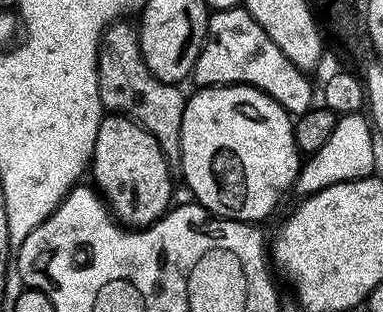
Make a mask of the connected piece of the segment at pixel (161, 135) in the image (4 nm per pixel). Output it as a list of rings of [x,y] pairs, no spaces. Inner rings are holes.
[[[129,22],[110,24],[109,29],[101,35],[97,55],[97,81],[102,109],[109,114],[126,116],[143,126],[143,130],[150,132],[155,142],[159,142],[170,169],[180,169],[181,127],[186,93],[181,93],[182,89],[178,85],[163,82],[151,74],[147,62],[143,62],[136,27],[132,23],[125,23]]]

